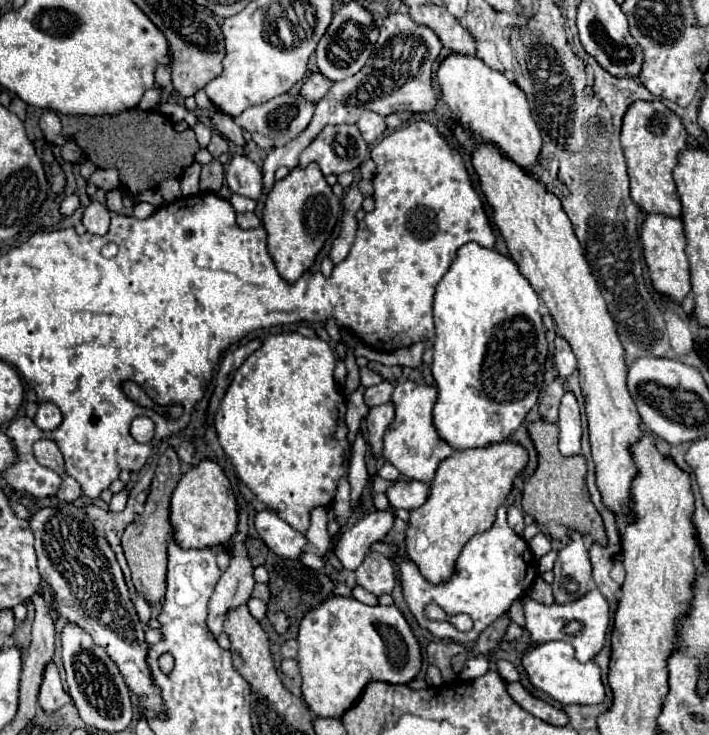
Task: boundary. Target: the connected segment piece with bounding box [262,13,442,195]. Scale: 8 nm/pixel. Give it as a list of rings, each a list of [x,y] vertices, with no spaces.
[[[392,13],[384,19],[380,29],[380,37],[376,41],[376,51],[372,51],[368,63],[352,77],[338,81],[330,87],[328,95],[316,103],[316,113],[306,127],[292,143],[286,143],[280,149],[272,149],[266,157],[262,167],[262,193],[268,195],[274,187],[274,173],[278,167],[294,169],[298,165],[298,157],[304,147],[326,127],[326,125],[340,125],[340,123],[358,123],[362,111],[370,109],[382,117],[398,111],[408,113],[422,113],[434,111],[436,107],[436,93],[432,87],[432,65],[440,57],[442,43],[438,35],[426,27],[412,21],[410,15]]]

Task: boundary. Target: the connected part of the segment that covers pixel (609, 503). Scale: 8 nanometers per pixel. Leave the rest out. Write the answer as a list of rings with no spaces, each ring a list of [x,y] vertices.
[[[456,127],[454,135],[458,143],[472,153],[482,191],[494,211],[494,223],[508,245],[510,257],[518,263],[520,273],[530,281],[538,297],[542,297],[558,327],[558,335],[570,343],[578,359],[592,459],[596,465],[596,485],[602,503],[618,519],[634,523],[636,517],[630,511],[630,487],[638,477],[638,467],[632,457],[632,445],[642,439],[644,431],[640,427],[642,423],[636,405],[626,389],[624,347],[592,269],[572,231],[572,223],[564,215],[560,201],[548,193],[540,181],[526,175],[516,163],[506,159],[494,145],[478,143],[464,127]]]

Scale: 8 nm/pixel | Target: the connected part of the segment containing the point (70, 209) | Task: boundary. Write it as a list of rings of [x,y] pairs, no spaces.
[[[70,195],[70,197],[66,197],[66,199],[58,205],[58,213],[60,213],[60,215],[72,215],[78,205],[80,205],[78,197],[76,197],[76,195]]]

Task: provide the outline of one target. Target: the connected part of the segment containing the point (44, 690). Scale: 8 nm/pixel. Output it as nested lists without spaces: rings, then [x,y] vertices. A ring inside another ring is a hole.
[[[50,661],[44,669],[44,677],[42,677],[42,685],[40,685],[40,695],[38,695],[38,703],[44,711],[56,711],[62,705],[72,703],[72,697],[64,691],[60,675],[58,675],[58,667],[54,665],[54,661]]]

